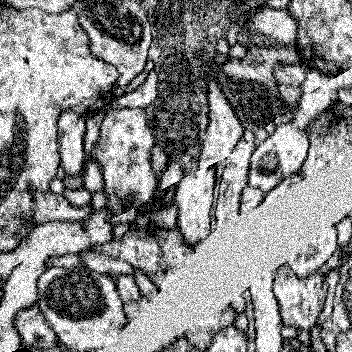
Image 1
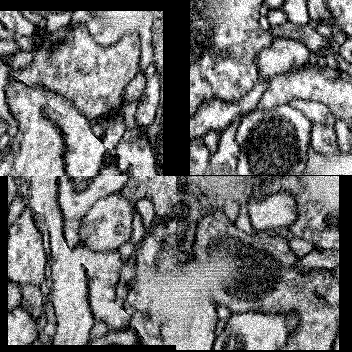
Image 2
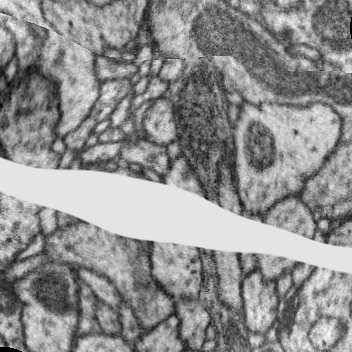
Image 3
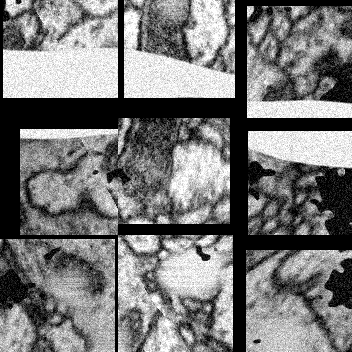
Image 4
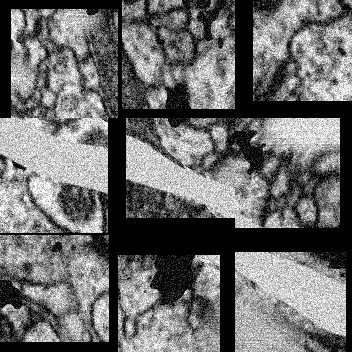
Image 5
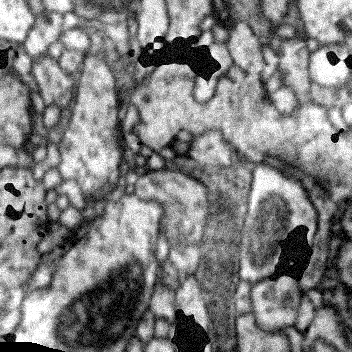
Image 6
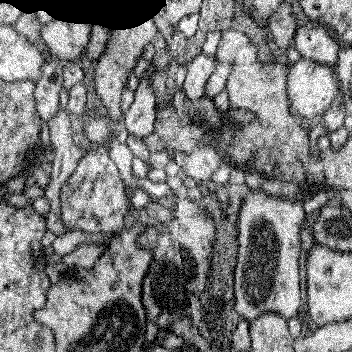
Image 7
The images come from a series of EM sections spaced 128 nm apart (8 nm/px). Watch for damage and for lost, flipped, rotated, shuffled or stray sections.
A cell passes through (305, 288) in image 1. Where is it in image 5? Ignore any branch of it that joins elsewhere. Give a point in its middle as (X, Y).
(66, 30)

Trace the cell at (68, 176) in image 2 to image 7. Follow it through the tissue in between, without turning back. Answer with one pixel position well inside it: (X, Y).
(270, 227)

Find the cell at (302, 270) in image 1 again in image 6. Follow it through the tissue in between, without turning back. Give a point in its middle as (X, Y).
(275, 297)

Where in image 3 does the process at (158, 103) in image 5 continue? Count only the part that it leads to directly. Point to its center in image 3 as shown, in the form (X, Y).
(149, 155)

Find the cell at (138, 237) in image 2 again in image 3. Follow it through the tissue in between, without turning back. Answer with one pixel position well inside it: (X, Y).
(302, 273)

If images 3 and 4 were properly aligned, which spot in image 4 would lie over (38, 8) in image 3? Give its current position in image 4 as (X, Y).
(218, 330)

